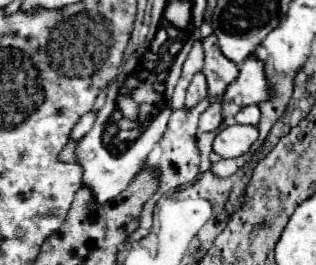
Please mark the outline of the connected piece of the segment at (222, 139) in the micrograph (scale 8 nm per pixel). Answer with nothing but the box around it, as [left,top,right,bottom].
[213,125,259,157]

